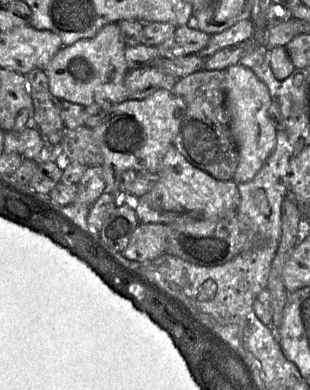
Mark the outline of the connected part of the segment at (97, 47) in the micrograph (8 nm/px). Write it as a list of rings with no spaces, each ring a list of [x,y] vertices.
[[[118,23],[105,25],[92,38],[63,46],[44,69],[50,92],[61,101],[66,100],[83,107],[103,100],[109,100],[113,104],[128,100],[124,85],[125,76],[129,71],[125,48]]]

